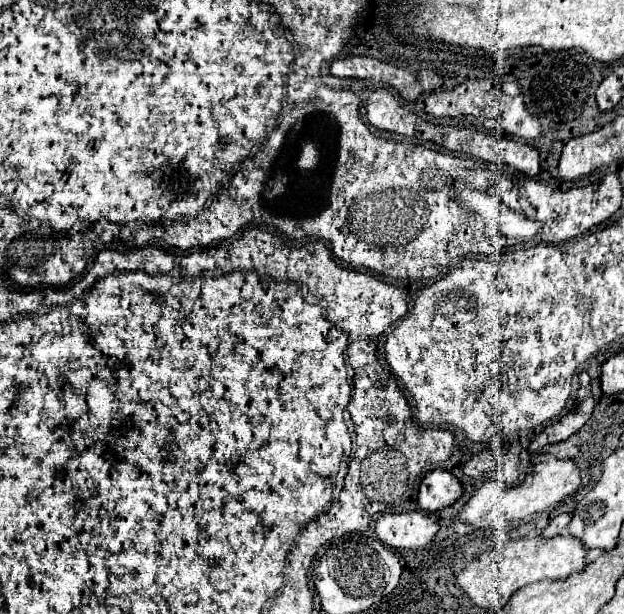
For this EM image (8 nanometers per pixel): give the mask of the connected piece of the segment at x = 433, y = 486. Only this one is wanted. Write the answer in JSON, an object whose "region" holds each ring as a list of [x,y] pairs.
{"region":[[[433,469],[429,471],[421,485],[419,485],[419,507],[425,511],[439,511],[443,507],[453,505],[463,493],[463,487],[459,483],[459,479],[445,471],[445,469]]]}

